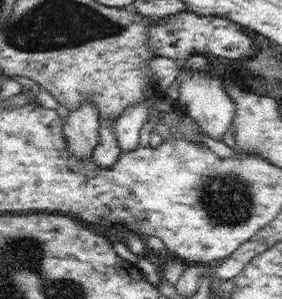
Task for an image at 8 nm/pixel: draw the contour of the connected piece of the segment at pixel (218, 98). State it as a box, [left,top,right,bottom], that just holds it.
[177,70,235,140]

